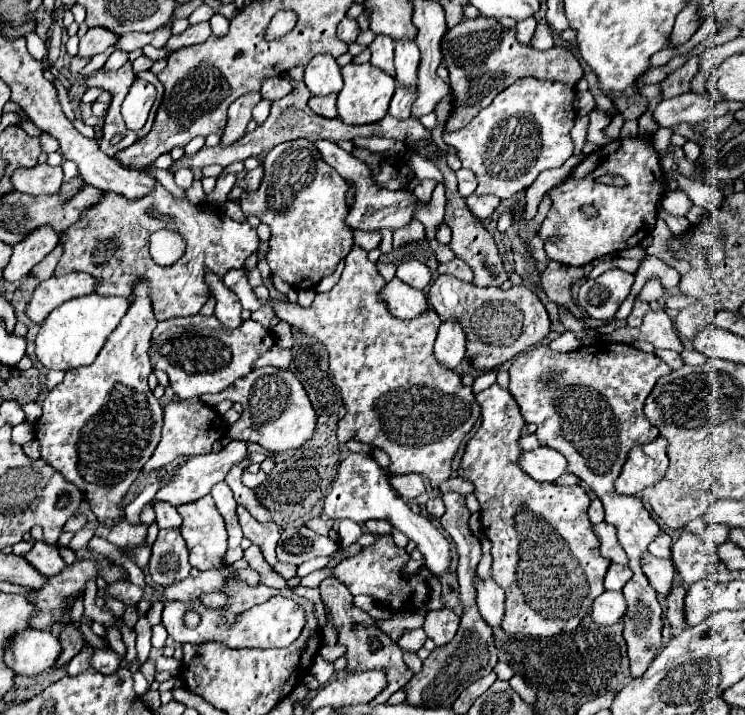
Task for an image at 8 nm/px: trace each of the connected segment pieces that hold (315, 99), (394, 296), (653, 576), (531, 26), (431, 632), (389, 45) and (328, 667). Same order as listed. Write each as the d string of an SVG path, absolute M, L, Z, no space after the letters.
M336 94L328 96L312 96L312 112L324 118L336 118Z
M394 278L384 288L384 300L388 304L388 310L392 316L400 320L412 320L418 318L422 312L428 310L428 300L422 290L408 288L402 280Z
M644 552L640 564L642 564L642 570L644 570L646 578L650 580L652 588L660 596L668 596L668 592L672 588L672 582L674 582L672 560L660 560L660 558L652 556L650 552Z
M530 16L530 18L524 18L524 20L520 20L518 22L518 34L516 34L516 38L520 38L522 40L522 44L530 44L530 38L532 38L532 32L536 30L536 18L534 16Z
M444 608L438 612L428 612L424 622L424 632L428 634L428 638L434 640L436 646L444 646L454 638L458 626L460 626L460 616L456 616L454 610Z
M376 36L374 44L368 46L372 50L372 60L370 64L384 70L390 76L396 76L394 70L394 40L390 36Z
M316 656L314 662L312 662L310 672L316 676L316 680L318 680L320 684L328 684L330 678L332 678L332 674L334 674L334 666L332 666L330 662L324 662L320 656Z

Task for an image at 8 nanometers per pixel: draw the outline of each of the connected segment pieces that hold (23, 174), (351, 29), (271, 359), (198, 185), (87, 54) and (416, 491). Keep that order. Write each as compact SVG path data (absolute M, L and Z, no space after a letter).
M36 164L36 168L14 172L12 184L18 192L30 194L30 196L44 196L44 194L56 194L60 190L62 182L62 168L48 166L48 164Z
M344 18L344 20L338 24L338 38L340 38L342 42L352 44L358 34L360 34L360 30L358 30L358 26L356 26L356 20Z
M272 346L266 354L262 354L252 368L262 368L262 366L274 366L274 368L288 368L288 364L292 362L292 352L288 348L280 348L280 346Z
M194 180L192 186L186 190L186 198L192 202L192 204L202 204L206 200L206 194L202 190L202 182L200 180Z
M90 28L82 38L80 38L80 50L78 50L78 56L80 58L92 58L100 52L104 52L108 46L116 44L120 40L118 34L114 34L112 30L108 28Z
M404 474L404 476L390 476L390 486L394 488L394 492L402 498L418 498L420 494L424 494L424 482L418 474Z

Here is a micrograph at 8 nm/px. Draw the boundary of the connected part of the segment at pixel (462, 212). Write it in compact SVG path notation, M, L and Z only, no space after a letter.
M438 160L436 166L440 168L440 172L444 174L444 180L446 180L446 198L448 198L448 204L446 204L446 218L444 222L450 226L452 230L452 242L450 242L450 248L454 252L456 258L464 260L472 272L474 272L474 284L476 286L502 286L502 282L508 280L508 274L504 270L504 264L500 260L500 252L498 252L498 246L494 242L494 236L480 224L480 220L470 212L466 200L458 194L458 188L456 188L456 174L454 170L448 168L446 160Z

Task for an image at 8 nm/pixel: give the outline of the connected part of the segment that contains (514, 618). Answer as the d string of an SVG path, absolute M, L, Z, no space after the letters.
M492 384L490 388L486 388L486 390L482 390L480 394L476 394L476 400L478 400L478 404L482 406L482 424L480 424L480 428L478 428L478 432L474 434L474 438L468 442L468 446L466 446L466 454L462 456L462 464L460 464L460 470L462 470L462 476L464 478L468 478L468 480L472 480L474 482L474 486L476 486L476 498L478 498L478 502L480 502L480 522L482 522L482 530L484 530L484 534L492 540L492 558L494 558L494 562L492 562L492 578L504 588L504 592L506 592L506 600L504 600L504 620L502 620L502 624L500 624L500 628L506 632L506 634L524 634L524 636L540 636L540 638L546 638L546 636L556 636L556 634L560 634L560 632L568 632L568 630L574 630L580 622L582 622L582 618L584 616L588 616L588 612L590 612L590 608L592 608L592 602L594 602L594 598L596 596L600 596L600 592L604 592L604 572L608 570L608 560L604 558L604 556L600 556L600 540L598 540L598 536L594 534L594 526L592 526L592 522L588 520L588 514L586 514L586 510L588 510L588 506L590 506L590 498L588 498L588 494L578 486L578 484L574 484L574 486L556 486L556 484L546 484L546 482L536 482L536 480L532 480L530 476L522 476L524 472L520 472L518 468L516 468L516 460L518 460L518 456L520 456L520 448L518 448L518 438L520 438L520 430L522 430L522 426L524 426L524 418L520 416L520 408L518 408L518 404L516 404L516 400L514 400L514 396L510 394L510 390L508 388L502 388L500 384Z

